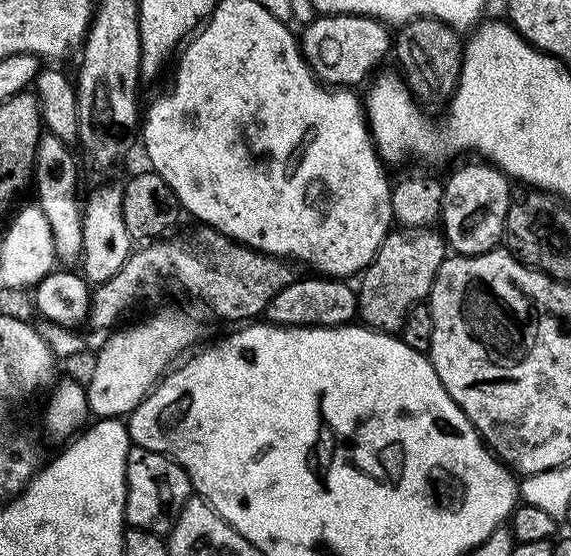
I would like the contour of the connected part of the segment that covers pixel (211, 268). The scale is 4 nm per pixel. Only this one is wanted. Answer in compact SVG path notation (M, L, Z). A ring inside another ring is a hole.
M198 224L195 227L195 230L186 230L183 234L175 233L139 245L142 247L131 253L124 268L120 268L112 280L97 283L90 296L88 326L94 330L113 331L123 321L122 313L137 304L141 290L150 294L165 282L179 286L184 293L203 302L216 317L242 324L257 319L254 318L257 314L258 317L265 315L272 296L294 282L295 267L287 259L253 250L211 226Z

